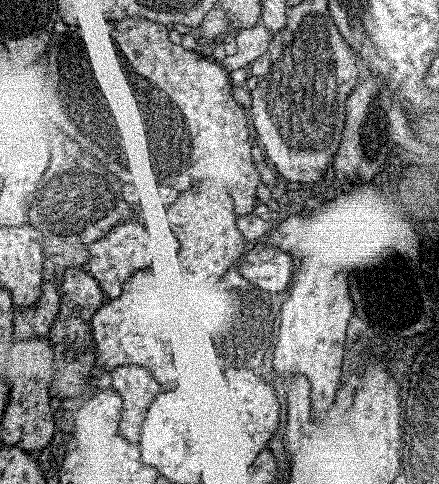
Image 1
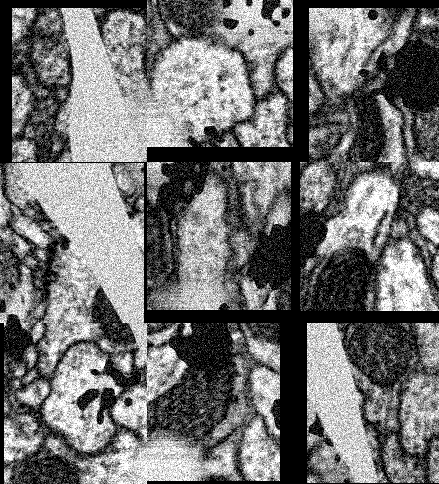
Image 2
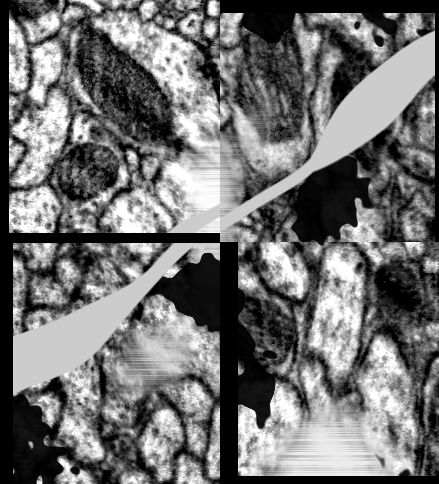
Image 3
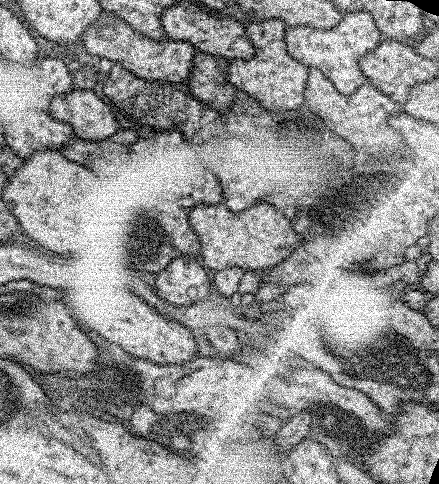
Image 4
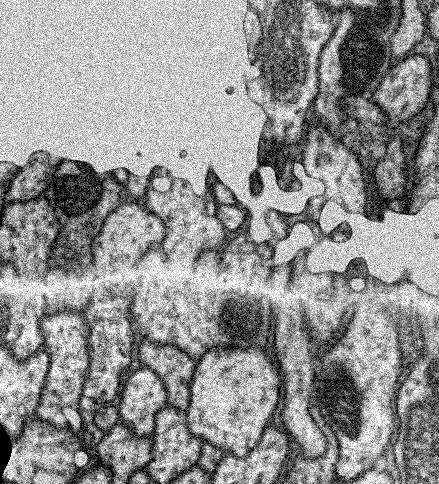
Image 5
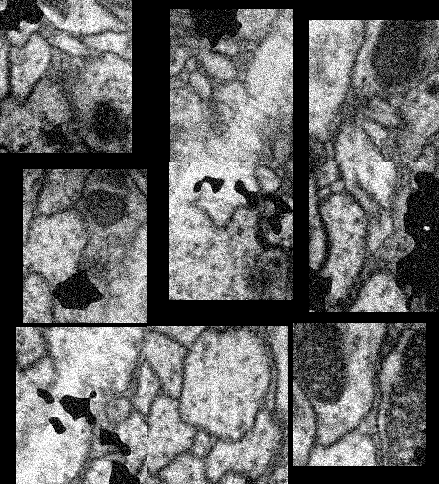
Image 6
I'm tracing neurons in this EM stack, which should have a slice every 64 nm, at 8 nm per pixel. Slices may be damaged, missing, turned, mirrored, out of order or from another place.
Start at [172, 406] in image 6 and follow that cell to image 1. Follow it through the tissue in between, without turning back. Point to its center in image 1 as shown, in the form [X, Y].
[131, 479]

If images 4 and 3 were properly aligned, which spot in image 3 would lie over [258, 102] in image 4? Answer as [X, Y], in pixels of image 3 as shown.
[60, 220]

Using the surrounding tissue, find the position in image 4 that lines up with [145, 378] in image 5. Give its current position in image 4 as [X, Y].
[110, 129]

